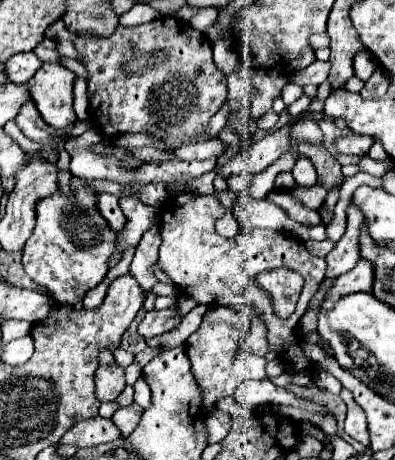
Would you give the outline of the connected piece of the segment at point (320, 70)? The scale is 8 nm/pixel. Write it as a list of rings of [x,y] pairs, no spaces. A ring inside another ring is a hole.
[[[327,59],[327,61],[315,61],[311,67],[293,73],[291,79],[293,79],[295,83],[299,83],[301,87],[307,85],[307,83],[319,87],[319,85],[329,77],[329,69],[331,69],[331,61],[329,61],[329,59]]]

